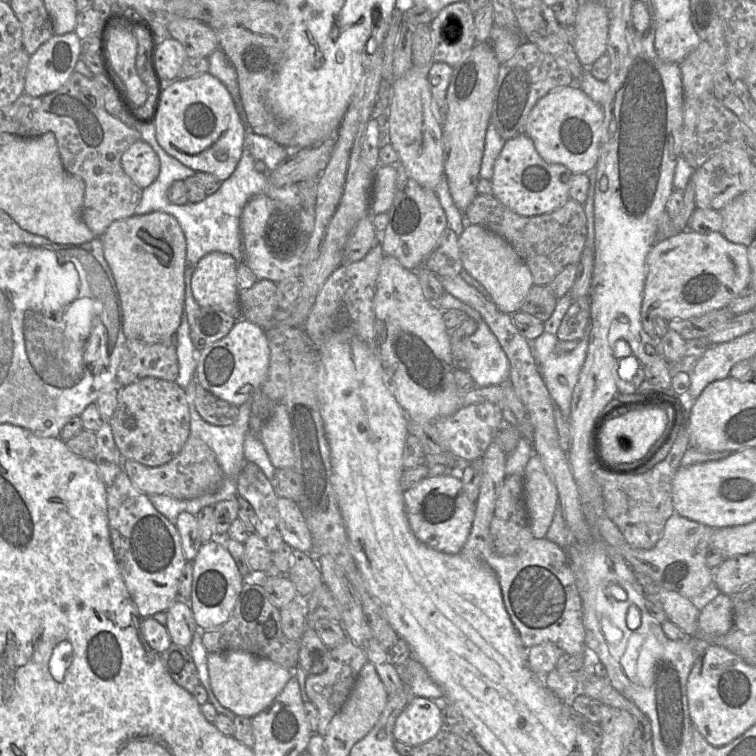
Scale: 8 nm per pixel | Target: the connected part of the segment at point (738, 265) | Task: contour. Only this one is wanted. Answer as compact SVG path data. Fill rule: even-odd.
M686 229L655 242L645 263L640 319L644 331L656 338L654 319L689 319L727 306L750 281L747 247L728 241L721 232L699 234Z

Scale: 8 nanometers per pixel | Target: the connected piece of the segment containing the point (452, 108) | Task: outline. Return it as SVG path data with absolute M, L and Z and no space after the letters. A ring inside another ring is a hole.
M490 42L476 43L469 53L452 68L446 95L446 115L442 122L442 142L444 150L444 175L456 207L463 213L478 194L476 181L484 152L486 130L491 122L494 89L500 63Z

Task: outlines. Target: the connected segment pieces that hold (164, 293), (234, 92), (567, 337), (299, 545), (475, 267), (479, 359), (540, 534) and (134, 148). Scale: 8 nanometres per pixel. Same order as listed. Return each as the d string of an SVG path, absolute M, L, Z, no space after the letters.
M154 211L112 222L101 236L103 254L112 271L120 325L127 340L156 343L172 339L185 310L186 239L172 215Z
M218 48L211 55L208 56L209 70L208 72L219 79L227 88L232 99L235 103L235 107L238 114L247 126L246 114L243 109L243 105L240 98L240 91L238 88L237 75L234 67L228 60L226 54L222 49Z
M589 295L571 302L556 333L559 341L580 341L590 320Z
M277 497L278 529L286 544L293 549L309 553L312 538L307 523L297 502L290 498Z
M467 224L458 236L463 269L484 286L497 308L509 315L521 310L534 285L531 272L513 247L498 234L479 225Z
M444 292L435 304L442 311L451 309L463 311L477 323L477 330L473 335L462 338L459 342L455 342L454 344L456 344L456 346L452 344L452 351L456 365L466 370L480 387L508 383L510 376L509 360L496 336L485 323L480 313L447 292Z
M537 453L530 457L524 476L524 502L530 529L534 538L543 538L559 502L557 488Z
M139 139L123 153L121 166L133 182L144 189L158 177L160 160L152 147Z

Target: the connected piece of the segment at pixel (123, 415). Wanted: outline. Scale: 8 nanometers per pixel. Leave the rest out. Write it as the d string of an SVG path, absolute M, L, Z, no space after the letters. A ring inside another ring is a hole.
M142 378L119 386L117 401L108 423L123 459L157 467L168 463L181 451L190 436L190 413L185 390L176 381Z

